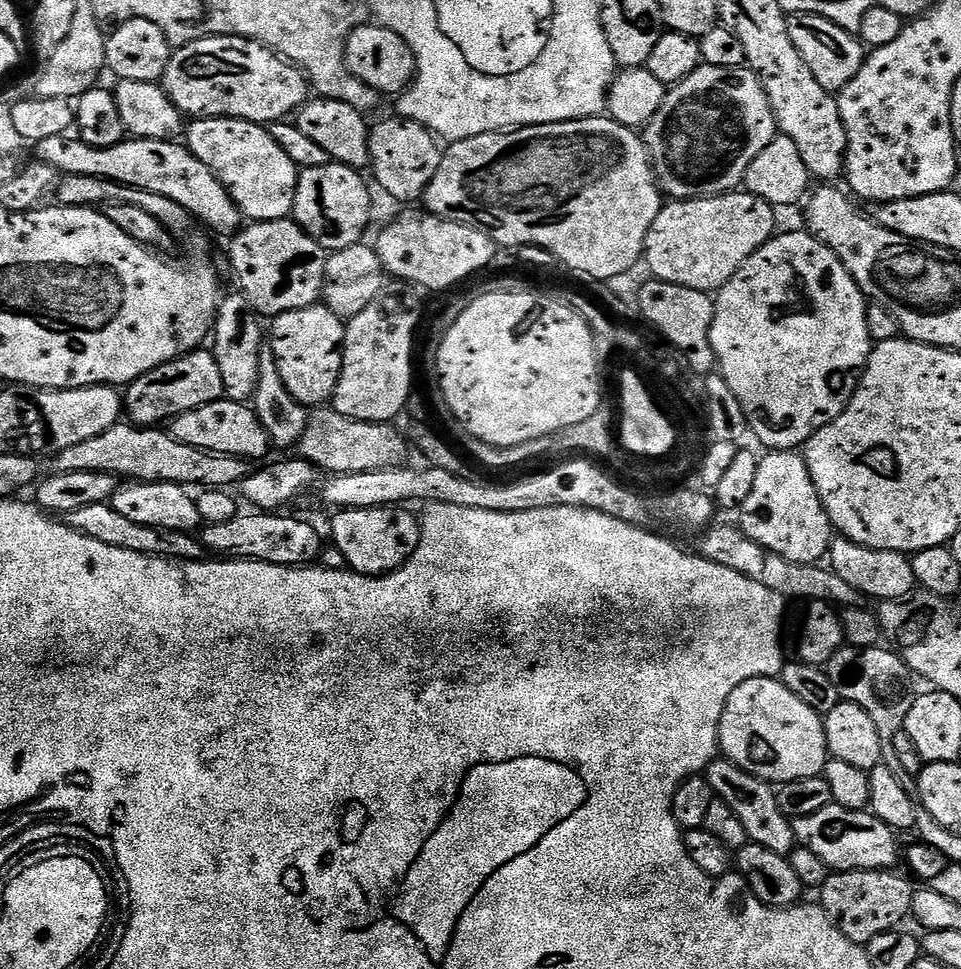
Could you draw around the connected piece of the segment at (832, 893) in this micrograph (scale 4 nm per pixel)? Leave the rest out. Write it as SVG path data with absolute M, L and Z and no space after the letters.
M854 870L853 872L832 872L823 886L818 889L819 907L850 938L850 942L867 946L878 934L899 929L912 910L914 884L907 875L899 876L899 871Z

